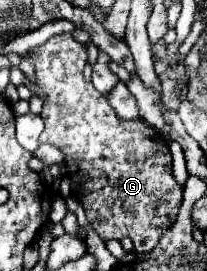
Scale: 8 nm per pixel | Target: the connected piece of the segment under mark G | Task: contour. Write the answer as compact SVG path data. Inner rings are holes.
M70 33L54 35L44 45L28 51L26 55L32 57L36 83L46 93L46 103L40 113L46 129L40 135L40 143L50 143L64 153L70 183L78 189L78 201L84 205L94 231L104 241L130 237L136 253L152 251L160 239L160 233L164 233L164 229L176 221L184 191L184 187L176 183L172 175L172 155L168 141L142 119L124 121L114 113L114 109L108 105L108 95L96 91L94 85L84 79L84 63L88 53L86 47L74 41Z

